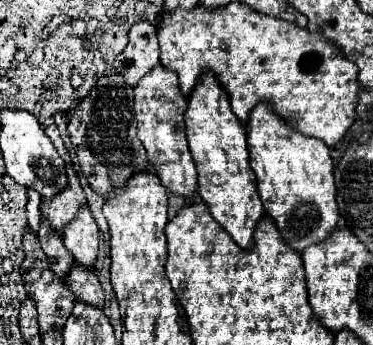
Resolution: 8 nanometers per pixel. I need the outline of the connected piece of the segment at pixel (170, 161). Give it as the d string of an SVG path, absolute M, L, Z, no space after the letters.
M161 65L153 67L153 71L149 71L147 75L141 77L141 81L137 81L133 109L139 127L139 139L147 149L147 159L151 169L155 169L165 189L183 195L185 199L191 199L197 191L197 171L187 147L185 123L183 123L187 99L185 95L181 95L177 75L173 75L173 71L169 71L167 67Z

